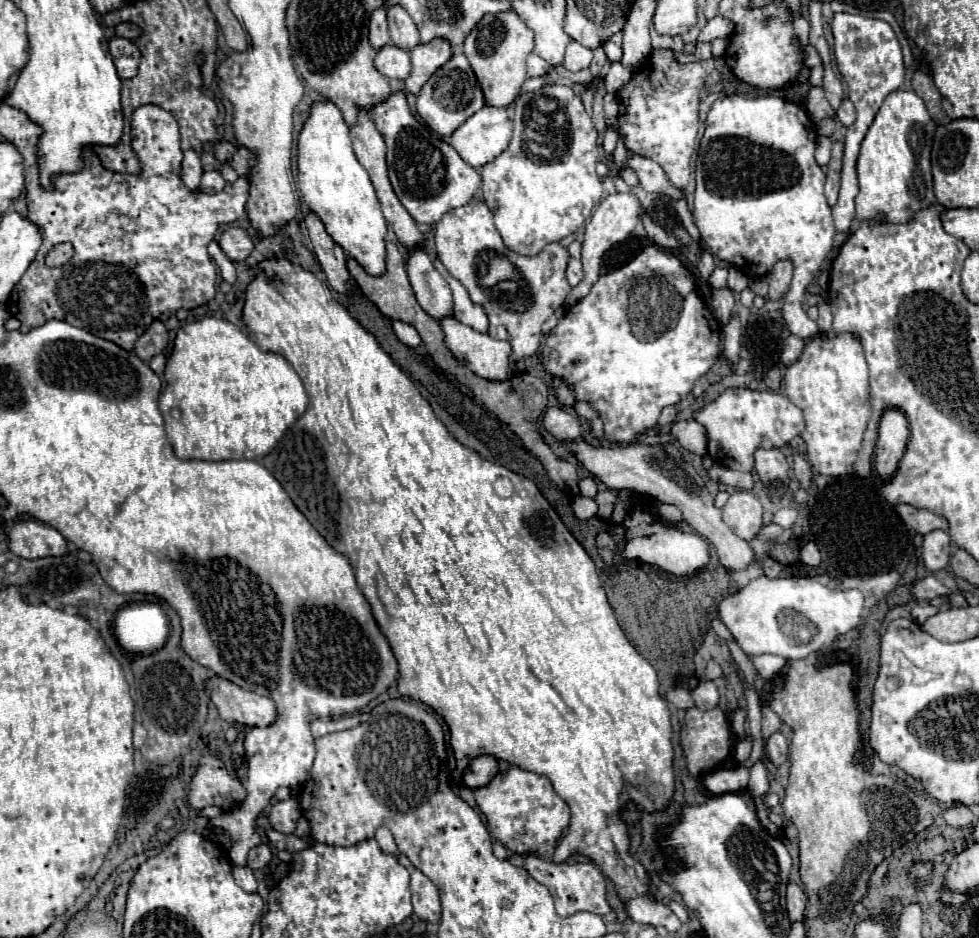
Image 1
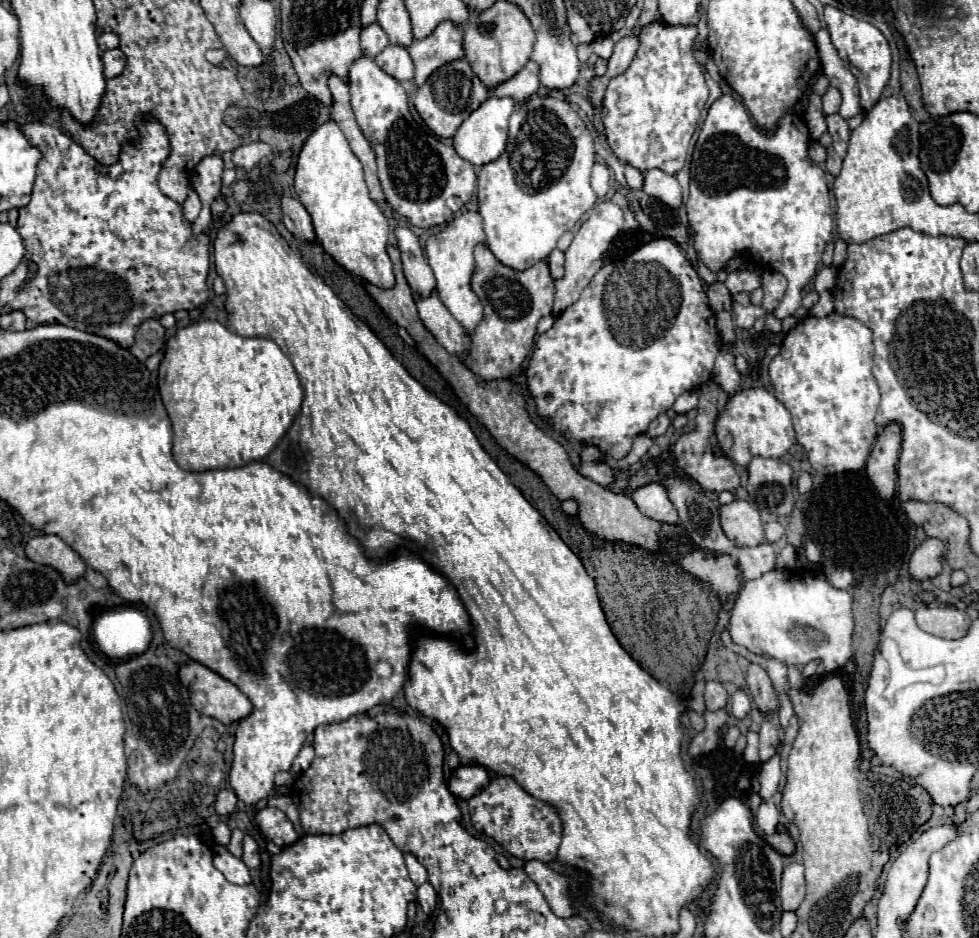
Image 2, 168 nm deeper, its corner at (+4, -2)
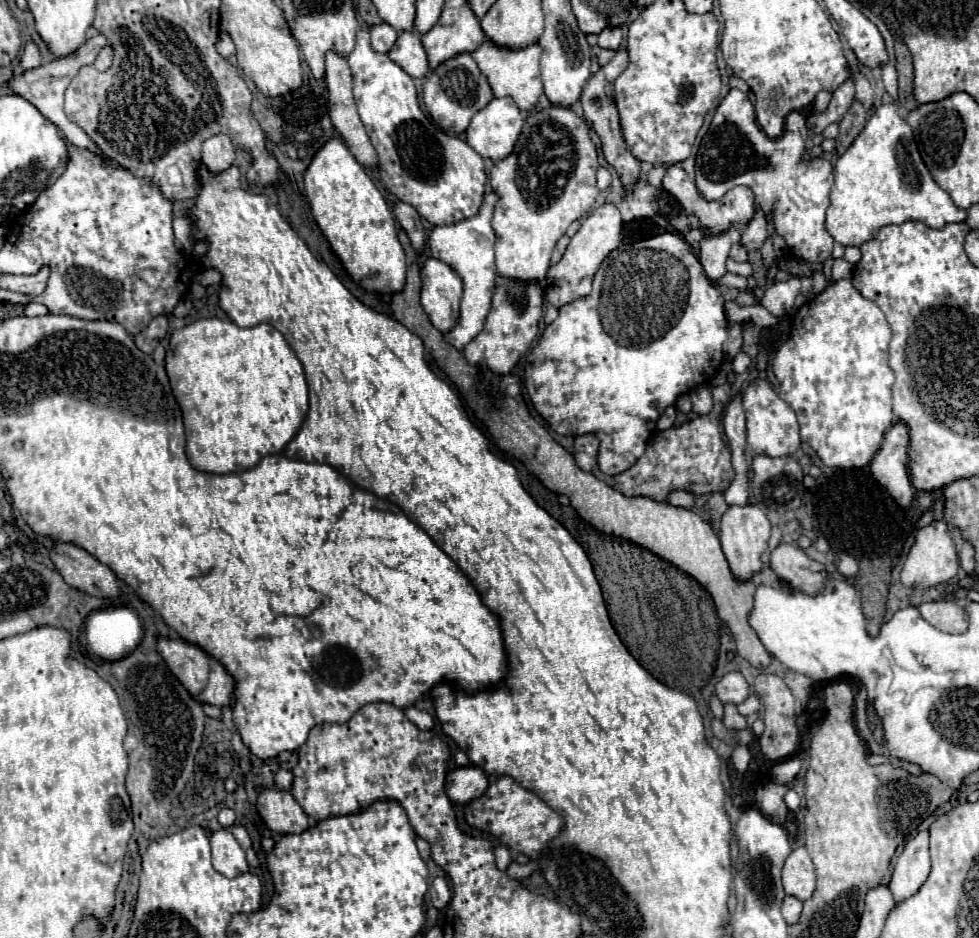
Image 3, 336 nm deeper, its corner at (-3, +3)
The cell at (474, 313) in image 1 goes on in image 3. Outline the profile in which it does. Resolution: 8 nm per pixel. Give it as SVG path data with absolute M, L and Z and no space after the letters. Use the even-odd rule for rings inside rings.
M487 193L485 201L481 205L481 211L475 217L453 223L453 225L435 227L429 235L431 255L449 263L463 279L463 299L461 299L459 319L457 319L455 327L443 335L443 339L459 351L483 331L483 323L485 323L485 317L491 307L491 297L495 293L495 277L497 277L495 255L493 255L495 231L491 227L491 217L493 217L493 207L495 207L497 199L499 197L495 193Z

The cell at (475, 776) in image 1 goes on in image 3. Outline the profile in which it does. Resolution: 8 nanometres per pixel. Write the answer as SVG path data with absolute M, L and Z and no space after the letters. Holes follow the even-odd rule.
M467 765L467 767L457 767L447 775L445 793L451 803L465 805L475 797L481 797L487 791L487 785L489 781L483 769L475 765Z

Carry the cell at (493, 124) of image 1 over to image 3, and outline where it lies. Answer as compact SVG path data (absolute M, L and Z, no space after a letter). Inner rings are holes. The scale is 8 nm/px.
M511 97L493 99L467 127L467 143L483 157L499 161L507 157L523 127L523 115Z

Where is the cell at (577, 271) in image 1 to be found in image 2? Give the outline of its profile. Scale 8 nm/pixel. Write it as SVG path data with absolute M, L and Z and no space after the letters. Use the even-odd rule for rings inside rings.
M552 250L548 264L550 264L550 274L554 278L564 278L564 254L560 250Z

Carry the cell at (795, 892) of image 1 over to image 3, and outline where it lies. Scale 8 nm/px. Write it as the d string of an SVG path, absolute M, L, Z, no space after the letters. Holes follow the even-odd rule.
M795 847L783 865L783 887L787 895L801 901L809 899L815 891L815 869L805 847Z

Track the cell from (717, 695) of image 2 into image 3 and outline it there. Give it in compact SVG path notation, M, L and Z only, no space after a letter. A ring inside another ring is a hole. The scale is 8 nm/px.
M731 671L715 685L715 693L721 699L721 703L739 705L751 695L751 689L747 679L739 671Z

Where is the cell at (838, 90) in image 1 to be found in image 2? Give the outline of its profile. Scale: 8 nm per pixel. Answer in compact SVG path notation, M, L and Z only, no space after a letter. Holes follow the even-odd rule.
M828 86L826 94L822 96L822 102L824 102L824 114L836 114L840 108L840 102L842 102L840 90L834 86Z

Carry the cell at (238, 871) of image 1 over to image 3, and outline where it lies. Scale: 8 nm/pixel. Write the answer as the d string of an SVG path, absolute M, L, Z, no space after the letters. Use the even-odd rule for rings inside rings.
M219 829L211 835L211 855L215 871L229 879L249 871L245 851L239 847L237 839L231 835L229 829Z

